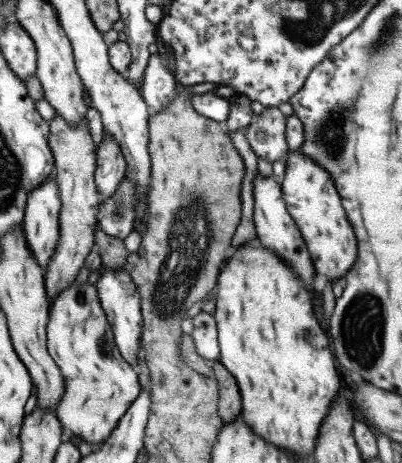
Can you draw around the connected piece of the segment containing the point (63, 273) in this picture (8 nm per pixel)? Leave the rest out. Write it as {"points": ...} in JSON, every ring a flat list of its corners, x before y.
{"points":[[61,115,54,116,51,122,50,147,55,155,57,165,57,182,61,187,61,236,58,249,47,265,45,272,46,290,49,299,55,301,70,284,80,276,92,247,96,245,98,219,102,194,98,191,95,173,97,171,97,152,94,152,94,141,90,135,88,121,83,119,77,125,70,125]]}

